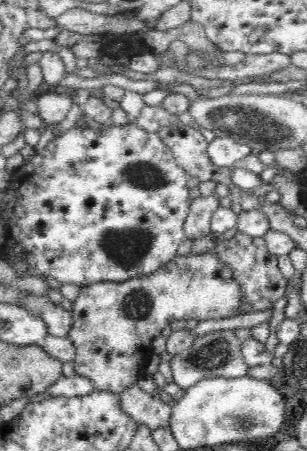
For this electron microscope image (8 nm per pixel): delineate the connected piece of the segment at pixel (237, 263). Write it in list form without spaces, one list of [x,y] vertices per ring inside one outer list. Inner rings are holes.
[[[237,234],[231,240],[217,242],[217,248],[212,250],[225,265],[233,268],[233,276],[239,280],[246,297],[240,310],[242,312],[261,312],[271,309],[279,299],[286,294],[287,281],[279,271],[278,257],[269,252],[266,241],[262,238],[250,238],[247,234]]]

